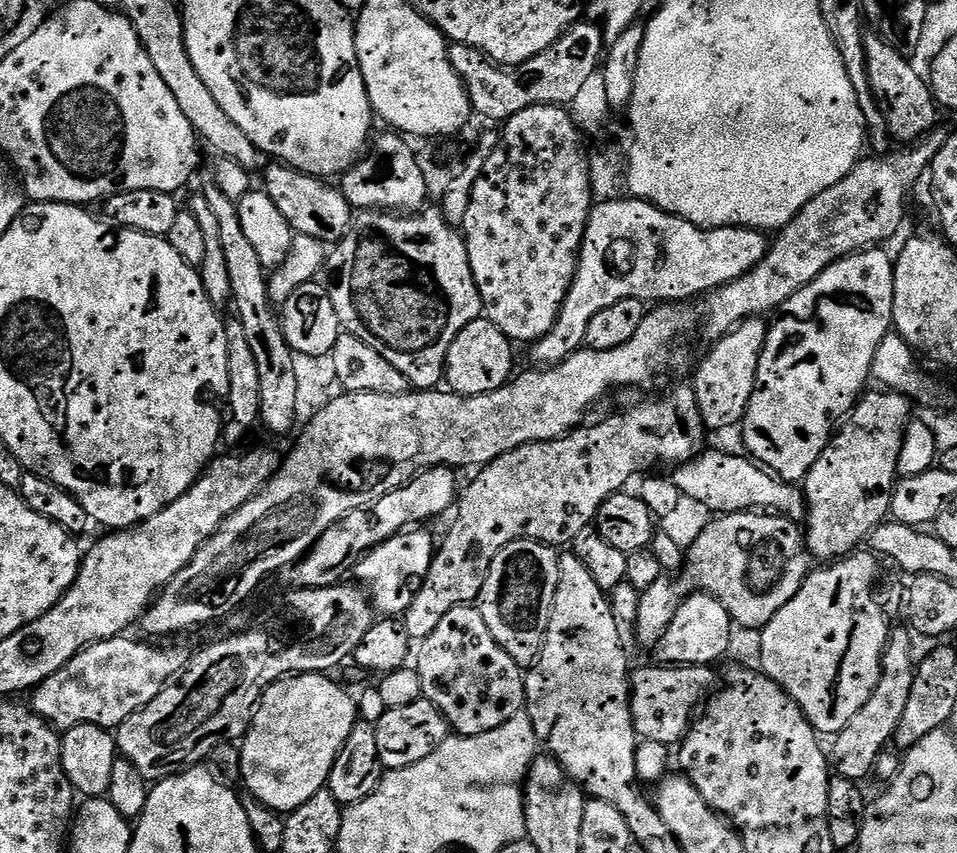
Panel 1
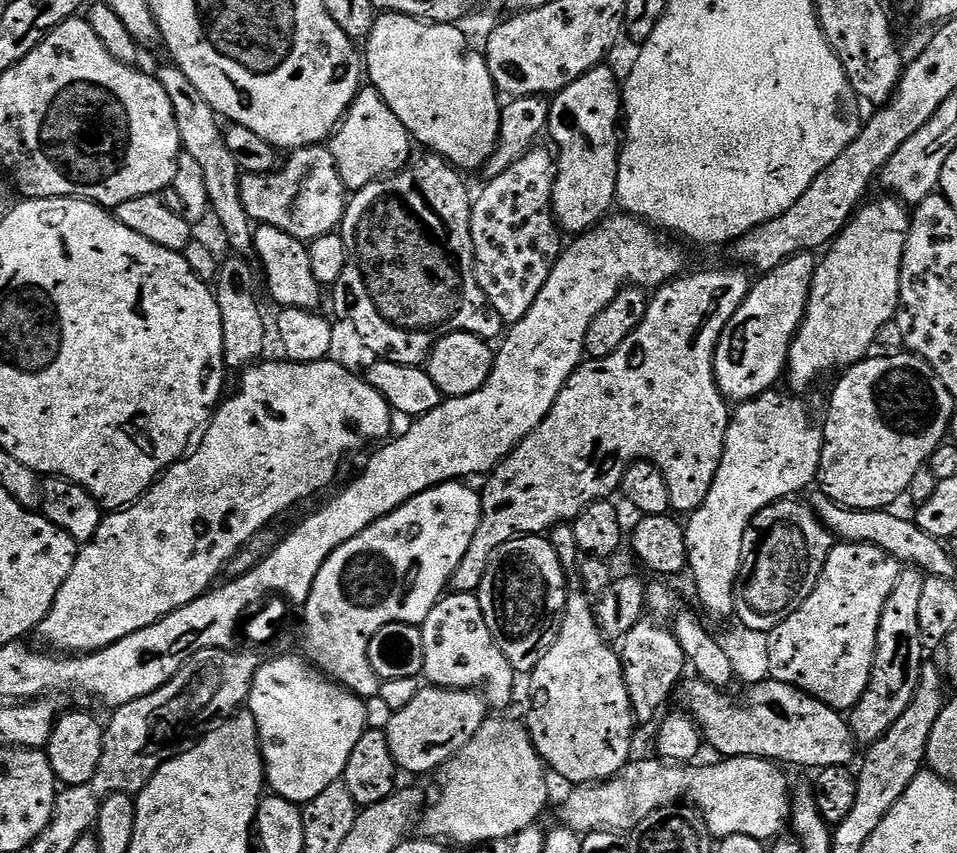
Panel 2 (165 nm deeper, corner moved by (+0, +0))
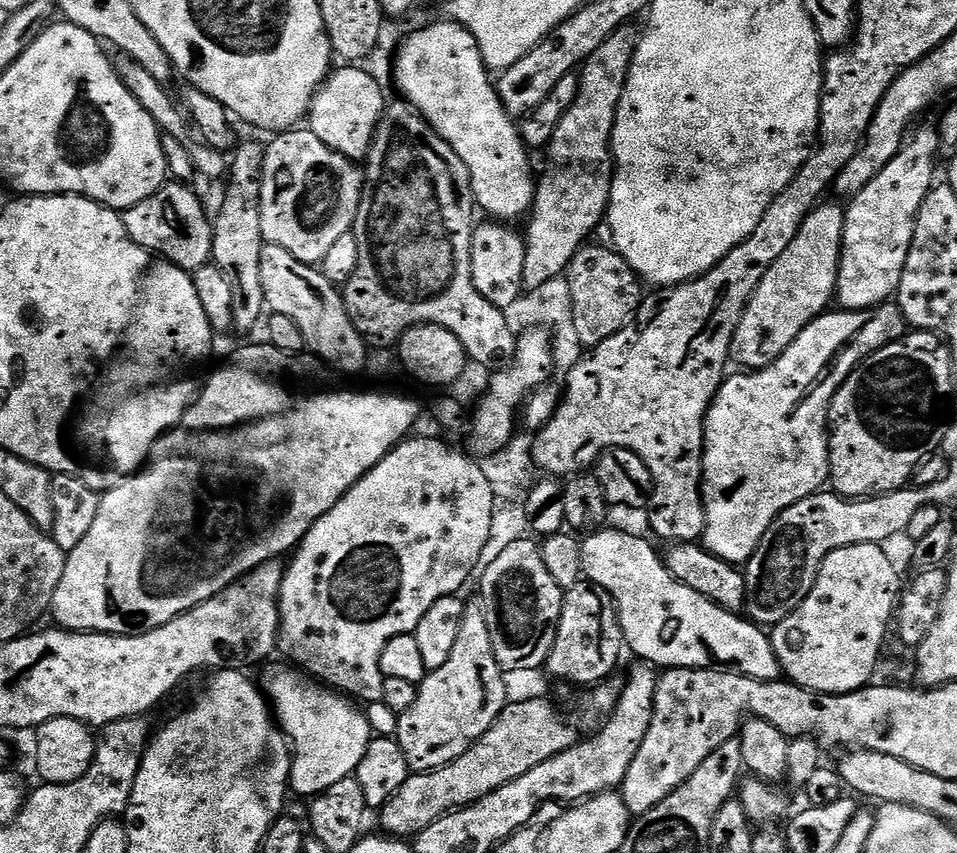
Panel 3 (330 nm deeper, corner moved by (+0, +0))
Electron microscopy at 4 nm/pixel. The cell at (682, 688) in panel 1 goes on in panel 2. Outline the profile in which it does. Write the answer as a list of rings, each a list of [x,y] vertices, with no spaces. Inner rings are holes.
[[[699,678],[691,679],[685,679],[674,696],[685,708],[681,709],[696,721],[703,743],[707,747],[709,744],[717,752],[717,757],[753,756],[781,766],[797,764],[800,768],[811,770],[830,766],[843,768],[853,763],[852,755],[858,751],[858,745],[852,736],[851,723],[845,717],[843,720],[840,717],[843,715],[829,704],[823,704],[800,689],[771,678],[751,685],[744,700],[735,704],[727,696],[727,691]]]

